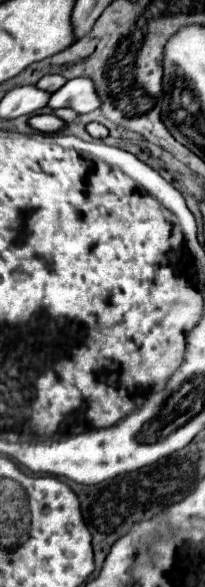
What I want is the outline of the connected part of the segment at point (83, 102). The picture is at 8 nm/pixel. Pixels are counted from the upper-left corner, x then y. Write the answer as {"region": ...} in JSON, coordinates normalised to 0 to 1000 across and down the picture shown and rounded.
{"region":[[[361,133],[361,136],[332,136],[283,157],[254,160],[254,170],[234,174],[234,181],[254,187],[341,181],[380,194],[429,194],[478,187],[498,174],[439,133]]]}

